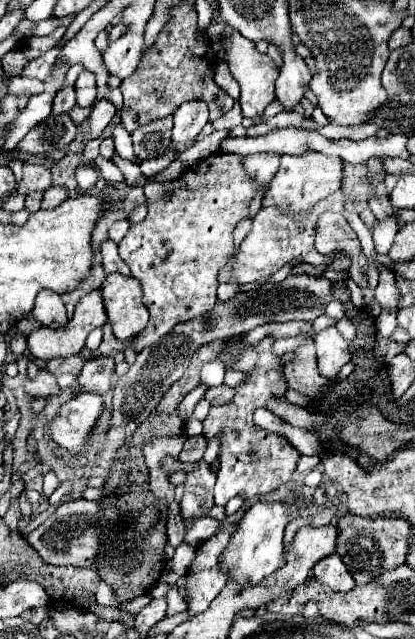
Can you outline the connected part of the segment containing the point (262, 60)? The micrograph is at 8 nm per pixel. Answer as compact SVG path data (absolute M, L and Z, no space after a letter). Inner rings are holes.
M225 28L219 38L221 40L211 46L213 54L217 56L217 60L227 62L233 78L241 86L241 110L243 110L243 116L259 122L259 116L265 110L265 106L275 100L275 80L279 76L279 70L277 70L275 62L267 54L261 54L255 48L255 44L251 40L245 40L235 28Z

